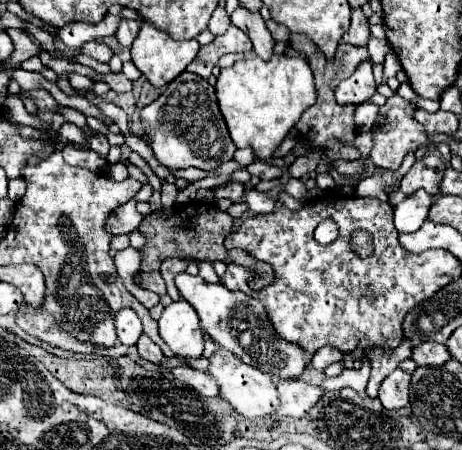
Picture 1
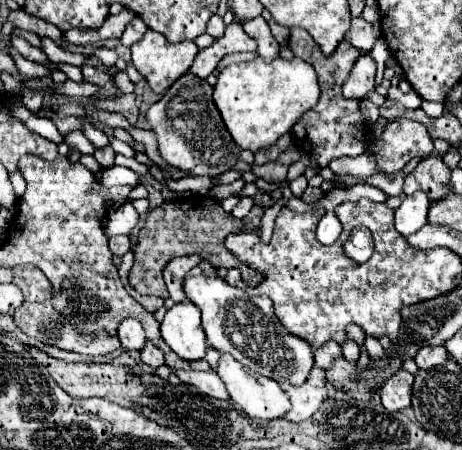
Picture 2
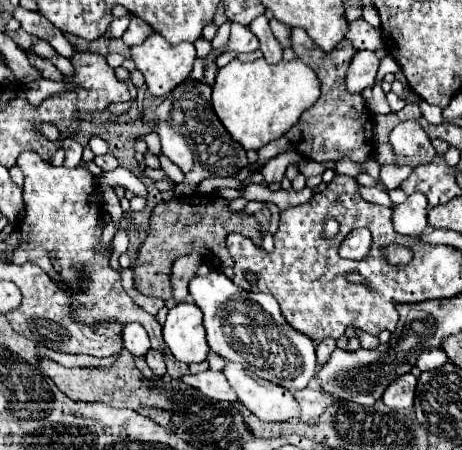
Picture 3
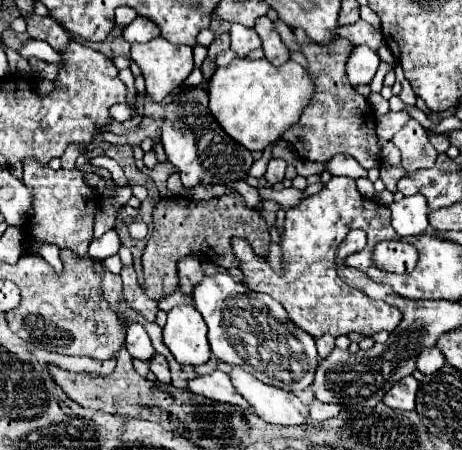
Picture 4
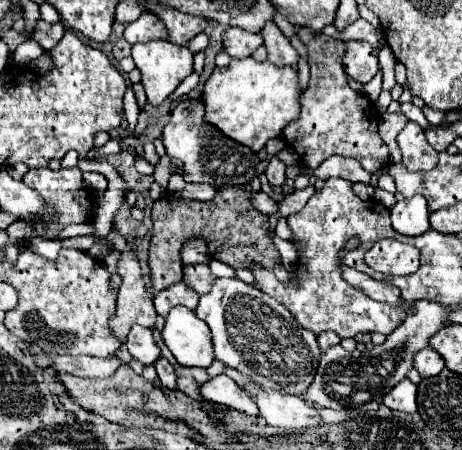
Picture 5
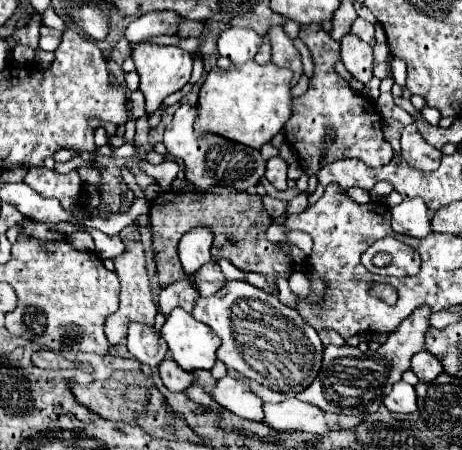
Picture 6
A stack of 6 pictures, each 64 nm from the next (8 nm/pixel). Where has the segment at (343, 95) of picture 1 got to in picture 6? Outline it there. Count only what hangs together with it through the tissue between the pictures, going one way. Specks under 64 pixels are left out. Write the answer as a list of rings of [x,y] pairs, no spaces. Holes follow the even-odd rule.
[[[346,34],[342,40],[342,50],[340,50],[340,58],[346,66],[346,70],[360,80],[362,84],[366,84],[372,78],[372,46],[364,44],[358,36],[354,34]]]

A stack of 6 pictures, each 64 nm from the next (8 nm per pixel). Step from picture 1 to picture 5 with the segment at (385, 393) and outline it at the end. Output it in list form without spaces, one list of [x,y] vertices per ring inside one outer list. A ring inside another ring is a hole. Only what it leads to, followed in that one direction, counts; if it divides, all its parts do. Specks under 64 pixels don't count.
[[[404,378],[400,384],[392,388],[384,396],[384,404],[390,410],[400,410],[400,412],[416,412],[416,384],[412,384],[408,378]]]

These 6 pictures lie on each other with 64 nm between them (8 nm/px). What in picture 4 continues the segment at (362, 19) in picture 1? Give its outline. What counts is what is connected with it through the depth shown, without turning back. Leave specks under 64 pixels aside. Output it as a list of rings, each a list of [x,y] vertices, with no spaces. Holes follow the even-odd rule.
[[[358,20],[352,26],[340,26],[334,30],[336,36],[350,40],[354,46],[358,44],[368,44],[372,50],[378,50],[382,46],[382,34],[378,30],[374,30],[368,22]]]

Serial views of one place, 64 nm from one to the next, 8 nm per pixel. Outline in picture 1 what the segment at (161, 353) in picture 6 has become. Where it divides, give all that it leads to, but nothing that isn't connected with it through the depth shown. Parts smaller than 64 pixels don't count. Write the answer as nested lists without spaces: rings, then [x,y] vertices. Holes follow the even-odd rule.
[[[124,308],[116,314],[116,332],[118,340],[124,346],[136,346],[140,334],[142,334],[142,322],[130,308]]]

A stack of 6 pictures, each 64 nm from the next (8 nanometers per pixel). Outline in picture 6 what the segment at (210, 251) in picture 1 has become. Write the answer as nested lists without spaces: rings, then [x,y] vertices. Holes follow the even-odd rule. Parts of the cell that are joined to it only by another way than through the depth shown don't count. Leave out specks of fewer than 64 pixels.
[[[208,188],[206,192],[168,192],[162,194],[150,208],[150,224],[152,224],[152,242],[158,264],[158,278],[162,286],[178,282],[184,278],[184,268],[180,264],[176,246],[184,232],[206,226],[214,230],[214,260],[230,260],[244,272],[260,272],[264,276],[284,276],[290,278],[294,272],[292,258],[274,242],[266,238],[266,230],[272,224],[270,214],[262,204],[262,196],[236,192],[232,188]],[[288,266],[288,270],[286,270]]]

